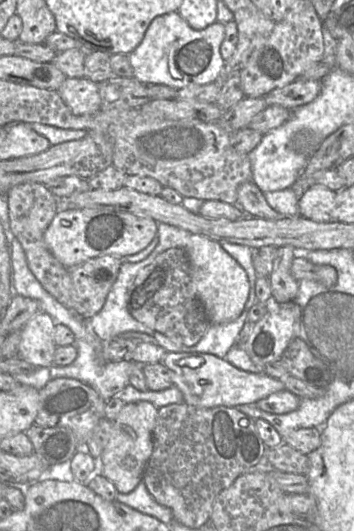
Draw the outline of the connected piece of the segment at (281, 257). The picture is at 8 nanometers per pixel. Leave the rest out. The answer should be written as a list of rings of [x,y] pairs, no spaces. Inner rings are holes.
[[[291,245],[278,247],[269,275],[271,294],[277,302],[295,301],[299,282],[291,274],[291,265],[294,257],[301,257],[302,252],[307,251],[310,250],[296,249]]]

